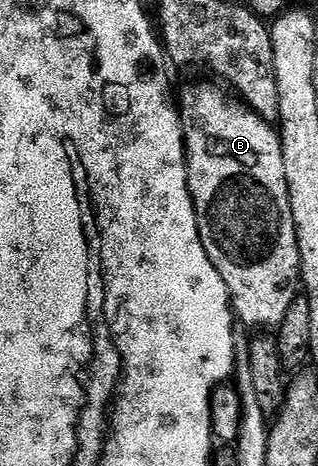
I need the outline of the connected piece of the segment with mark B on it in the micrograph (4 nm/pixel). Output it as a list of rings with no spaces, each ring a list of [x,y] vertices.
[[[193,83],[185,92],[179,95],[179,114],[181,125],[185,133],[185,164],[187,165],[187,181],[189,192],[195,205],[197,224],[199,225],[199,237],[203,241],[203,249],[207,249],[207,257],[211,257],[211,265],[223,277],[223,281],[229,290],[229,298],[233,304],[233,313],[238,320],[241,319],[249,327],[261,327],[257,329],[276,329],[281,326],[283,317],[287,317],[287,309],[295,301],[301,287],[301,262],[299,261],[299,245],[295,237],[295,221],[291,213],[291,201],[289,200],[289,186],[287,185],[287,173],[283,169],[283,149],[278,128],[272,122],[257,115],[249,106],[246,106],[240,98],[234,97],[224,86],[213,83]]]

